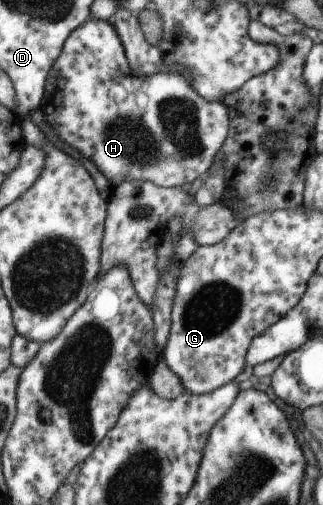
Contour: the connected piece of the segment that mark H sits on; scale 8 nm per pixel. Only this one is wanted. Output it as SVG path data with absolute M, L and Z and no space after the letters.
M93 16L71 32L64 42L60 55L49 71L40 109L45 115L47 124L49 124L55 134L57 134L57 138L59 138L61 142L75 148L83 158L91 160L91 162L95 164L95 168L97 168L105 178L108 178L110 184L114 187L123 184L123 181L132 181L133 183L151 181L159 187L181 187L183 184L191 184L201 175L207 174L211 168L216 154L220 151L220 148L227 138L231 121L231 116L229 116L224 103L205 100L202 96L199 96L199 93L192 87L190 80L179 73L163 70L148 77L134 75L130 70L130 64L128 63L123 43L112 21L95 19Z

